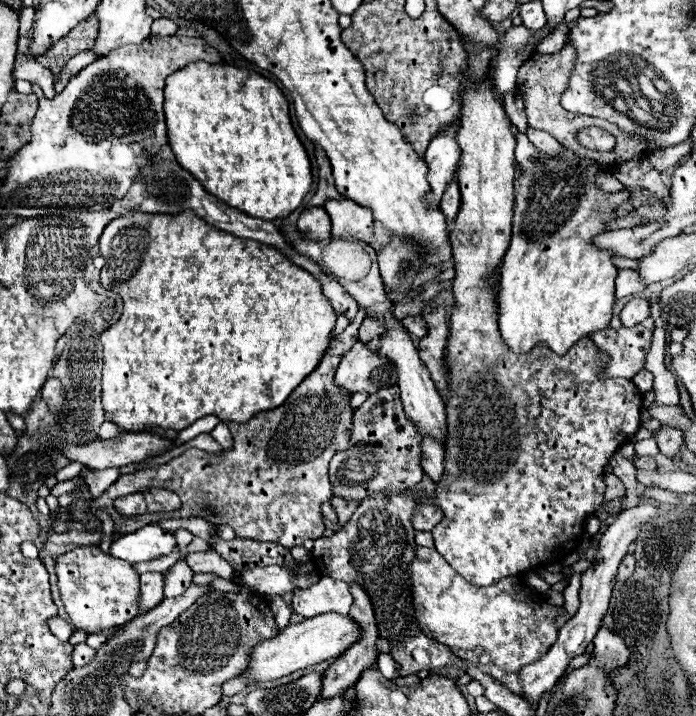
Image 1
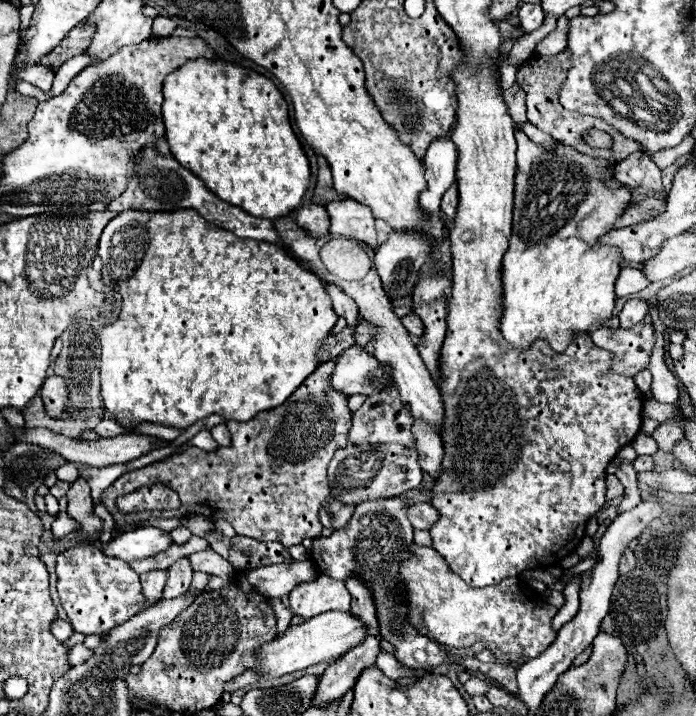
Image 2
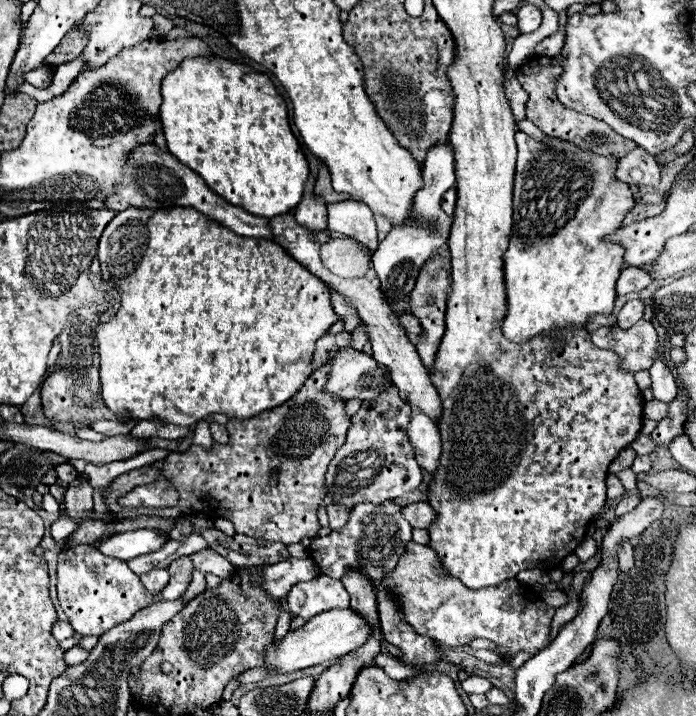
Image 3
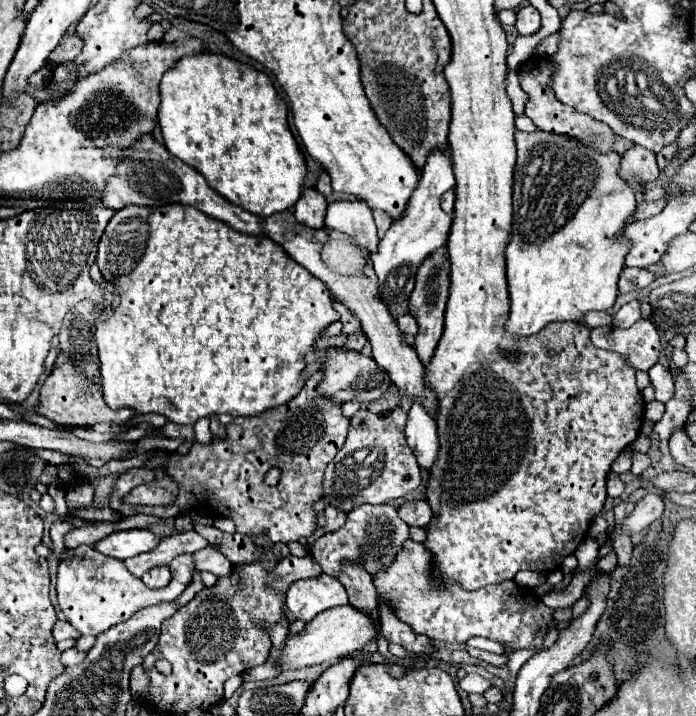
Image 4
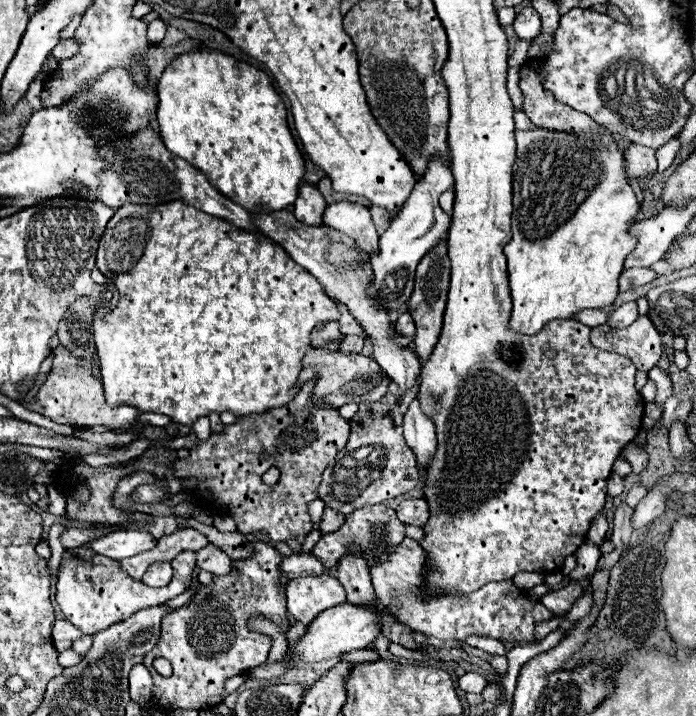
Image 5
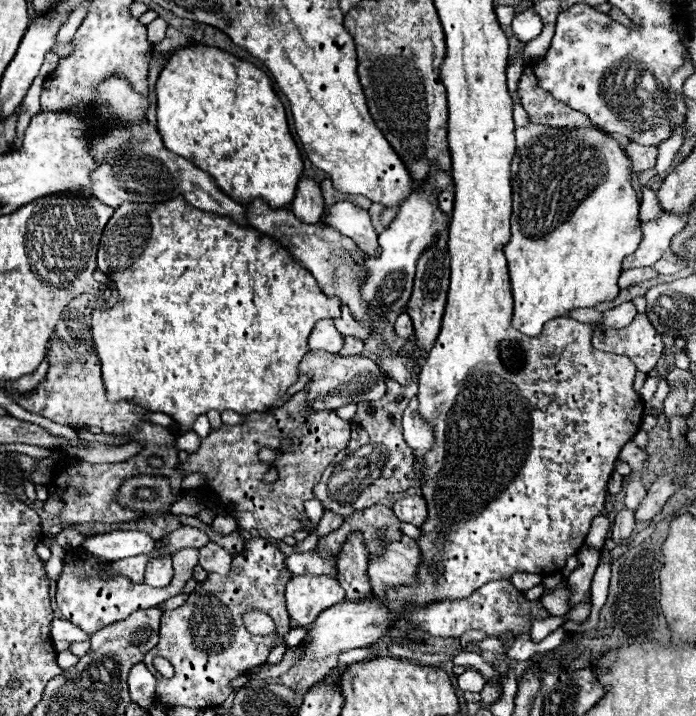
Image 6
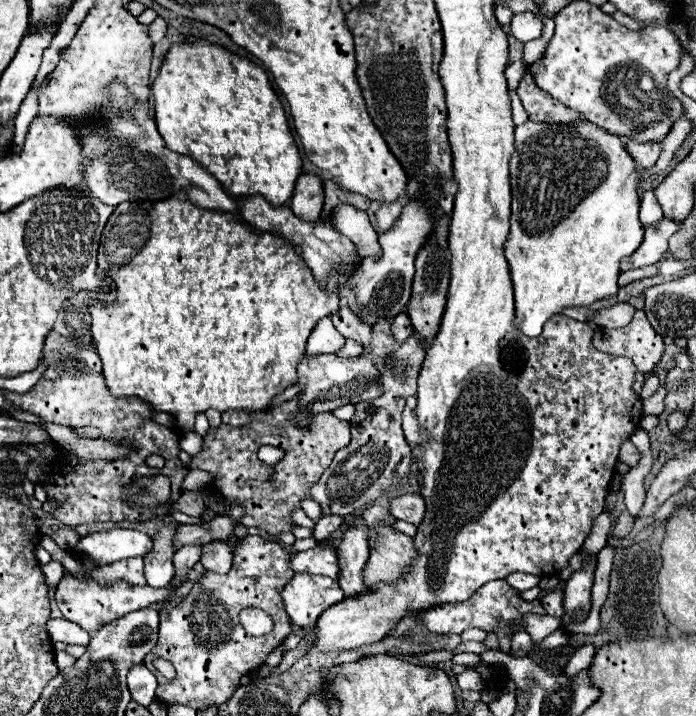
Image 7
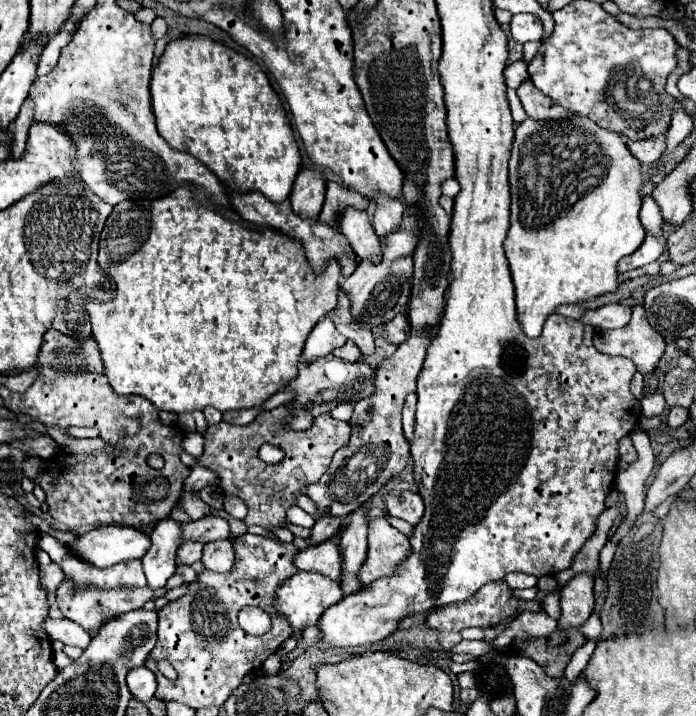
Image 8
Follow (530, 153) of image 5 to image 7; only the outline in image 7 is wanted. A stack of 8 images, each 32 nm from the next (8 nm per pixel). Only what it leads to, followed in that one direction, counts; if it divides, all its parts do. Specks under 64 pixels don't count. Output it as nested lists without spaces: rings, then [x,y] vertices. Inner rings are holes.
[[[526,120],[522,126],[516,126],[516,142],[514,142],[514,154],[510,158],[510,186],[512,186],[512,216],[510,216],[510,234],[504,242],[506,258],[510,264],[510,276],[514,282],[514,298],[516,298],[516,326],[530,338],[536,338],[542,332],[544,322],[560,314],[566,306],[588,306],[600,298],[614,296],[618,292],[618,266],[624,256],[630,256],[636,252],[636,248],[642,244],[644,228],[638,220],[640,210],[640,196],[638,196],[638,184],[640,184],[640,170],[628,150],[624,148],[620,136],[598,128],[590,120],[580,120],[574,124],[544,124],[544,122],[532,122]]]

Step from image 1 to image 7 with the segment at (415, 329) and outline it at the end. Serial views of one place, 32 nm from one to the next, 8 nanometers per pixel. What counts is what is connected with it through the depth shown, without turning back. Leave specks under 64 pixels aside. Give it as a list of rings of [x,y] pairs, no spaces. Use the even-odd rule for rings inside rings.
[[[398,314],[394,318],[394,322],[390,324],[390,334],[394,336],[394,340],[398,342],[404,342],[410,334],[412,334],[412,324],[408,322],[408,316],[406,314]]]

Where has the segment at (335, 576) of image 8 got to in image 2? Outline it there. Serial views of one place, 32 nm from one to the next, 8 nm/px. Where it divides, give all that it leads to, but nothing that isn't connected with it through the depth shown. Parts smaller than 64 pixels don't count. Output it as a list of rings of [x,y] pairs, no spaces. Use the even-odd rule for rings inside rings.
[[[290,560],[284,564],[262,566],[246,572],[250,584],[270,598],[282,598],[300,582],[310,582],[318,576],[312,560]]]

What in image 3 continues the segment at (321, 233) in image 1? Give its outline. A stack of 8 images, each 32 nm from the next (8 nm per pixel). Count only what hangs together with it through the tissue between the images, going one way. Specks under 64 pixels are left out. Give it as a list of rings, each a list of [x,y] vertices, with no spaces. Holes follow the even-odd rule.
[[[310,192],[304,194],[304,198],[296,206],[296,222],[302,226],[314,230],[314,232],[324,232],[326,230],[326,202],[322,196]]]

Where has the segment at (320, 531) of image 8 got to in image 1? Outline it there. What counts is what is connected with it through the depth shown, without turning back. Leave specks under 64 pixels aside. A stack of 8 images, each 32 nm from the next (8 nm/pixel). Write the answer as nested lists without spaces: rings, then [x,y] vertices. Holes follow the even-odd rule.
[[[332,498],[330,504],[332,504],[332,508],[334,508],[336,516],[338,516],[336,524],[340,524],[340,526],[344,526],[348,522],[348,518],[354,514],[354,510],[358,506],[358,502],[344,502],[342,498]]]

